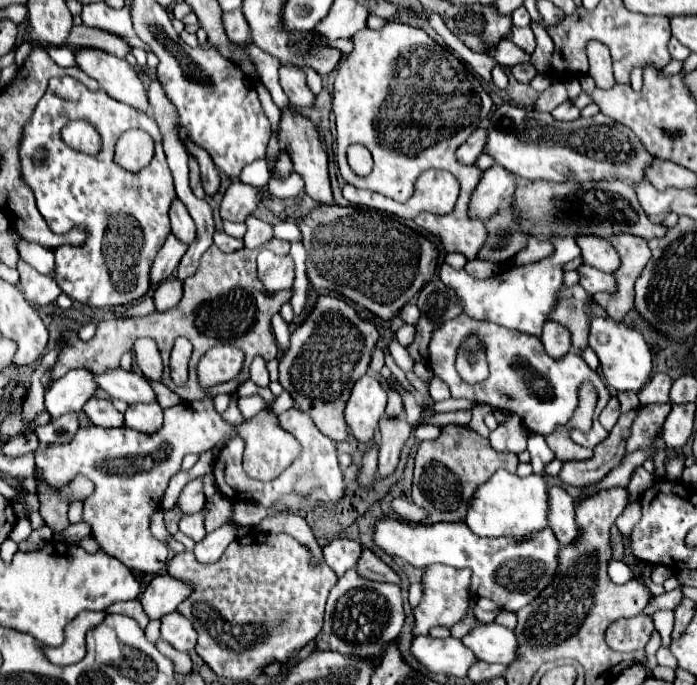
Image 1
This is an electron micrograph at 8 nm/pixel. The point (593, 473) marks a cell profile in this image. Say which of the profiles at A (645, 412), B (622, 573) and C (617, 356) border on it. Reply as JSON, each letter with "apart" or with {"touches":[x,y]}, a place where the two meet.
{"A":{"touches":[629,430]},"B":"apart","C":"apart"}

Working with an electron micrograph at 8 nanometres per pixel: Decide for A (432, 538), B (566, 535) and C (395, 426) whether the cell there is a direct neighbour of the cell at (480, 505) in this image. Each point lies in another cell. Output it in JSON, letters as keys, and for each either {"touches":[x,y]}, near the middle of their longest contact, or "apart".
{"A":{"touches":[502,535]},"B":{"touches":[549,507]},"C":"apart"}

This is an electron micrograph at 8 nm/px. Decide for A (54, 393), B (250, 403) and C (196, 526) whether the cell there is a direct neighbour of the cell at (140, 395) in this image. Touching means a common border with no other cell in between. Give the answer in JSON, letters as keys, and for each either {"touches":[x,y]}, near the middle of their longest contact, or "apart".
{"A":{"touches":[95,382]},"B":"apart","C":"apart"}

